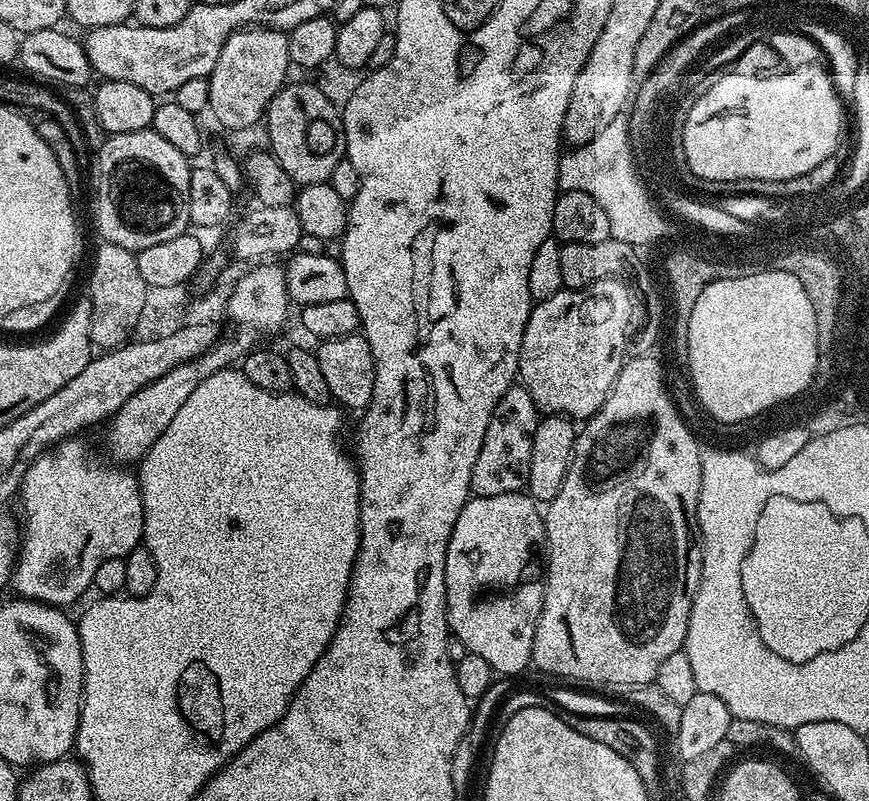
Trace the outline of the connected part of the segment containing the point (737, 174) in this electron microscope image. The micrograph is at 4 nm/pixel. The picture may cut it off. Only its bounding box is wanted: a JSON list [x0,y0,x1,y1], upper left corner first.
[682,68,844,184]

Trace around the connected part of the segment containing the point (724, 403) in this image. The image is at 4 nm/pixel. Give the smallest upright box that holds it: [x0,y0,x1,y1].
[692,270,818,420]

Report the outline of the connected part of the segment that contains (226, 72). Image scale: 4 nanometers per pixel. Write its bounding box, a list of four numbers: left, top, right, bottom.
[208,26,290,130]

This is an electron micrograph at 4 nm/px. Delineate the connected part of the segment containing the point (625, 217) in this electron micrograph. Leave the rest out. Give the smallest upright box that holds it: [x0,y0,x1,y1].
[558,115,661,246]

